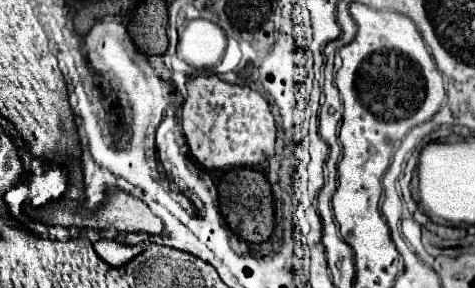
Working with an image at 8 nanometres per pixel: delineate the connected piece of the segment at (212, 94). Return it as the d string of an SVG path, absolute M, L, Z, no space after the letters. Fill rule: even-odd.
M200 75L186 83L188 97L182 105L182 131L190 153L206 169L254 167L274 155L276 123L268 101L250 87L230 85L216 75Z

